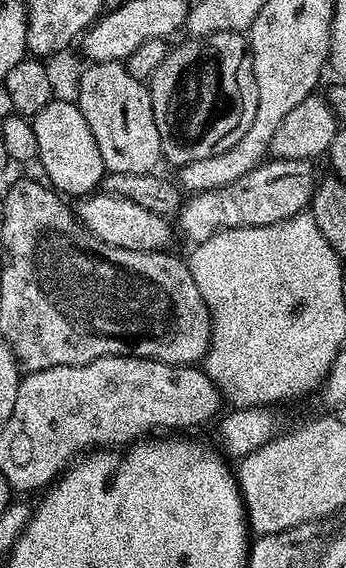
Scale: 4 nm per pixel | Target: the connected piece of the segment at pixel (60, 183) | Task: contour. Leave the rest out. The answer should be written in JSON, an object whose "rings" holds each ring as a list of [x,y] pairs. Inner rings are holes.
{"rings":[[[51,100],[48,105],[41,107],[31,126],[33,135],[37,135],[37,165],[43,168],[42,176],[52,189],[68,198],[82,199],[102,186],[105,170],[101,151],[97,151],[97,139],[93,139],[93,131],[89,131],[89,123],[85,123],[85,115],[81,115],[74,100]]]}

